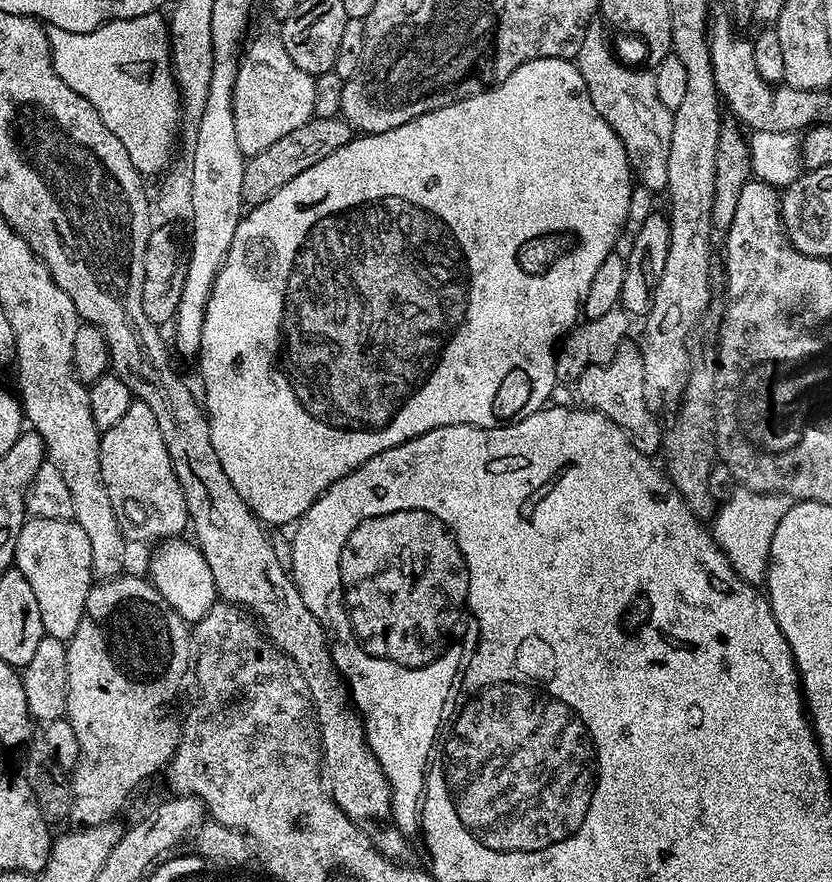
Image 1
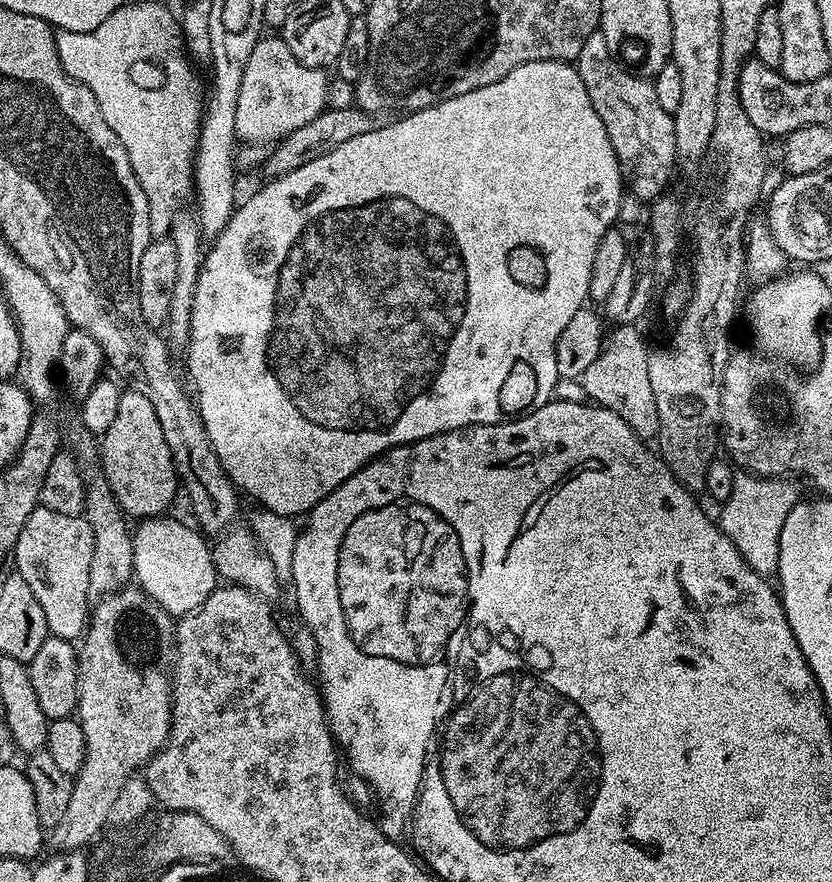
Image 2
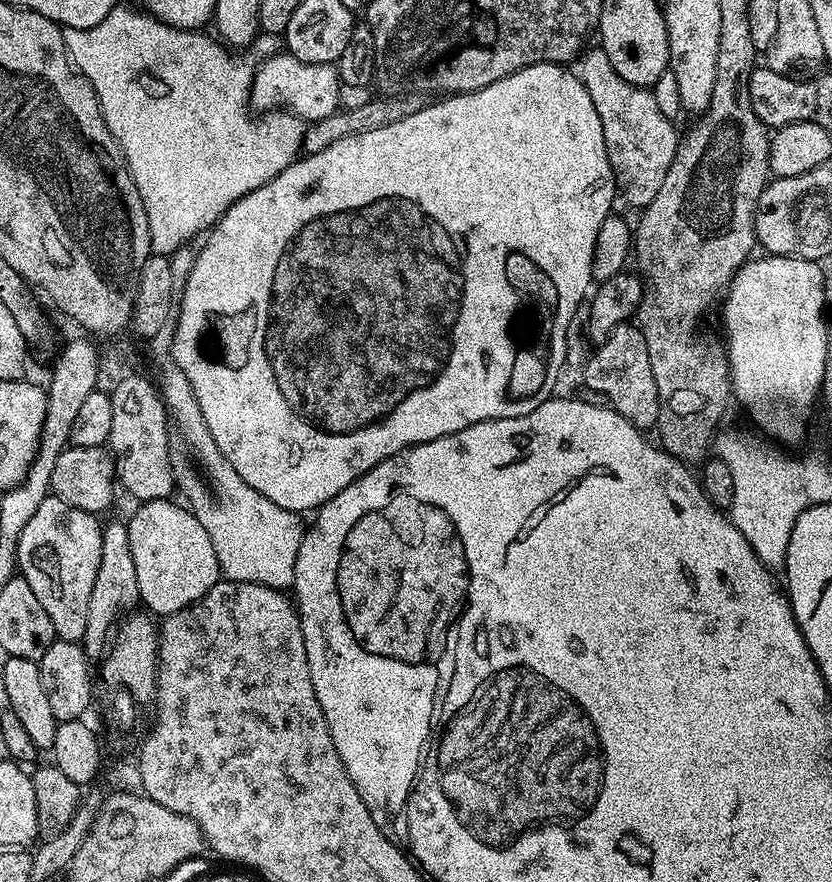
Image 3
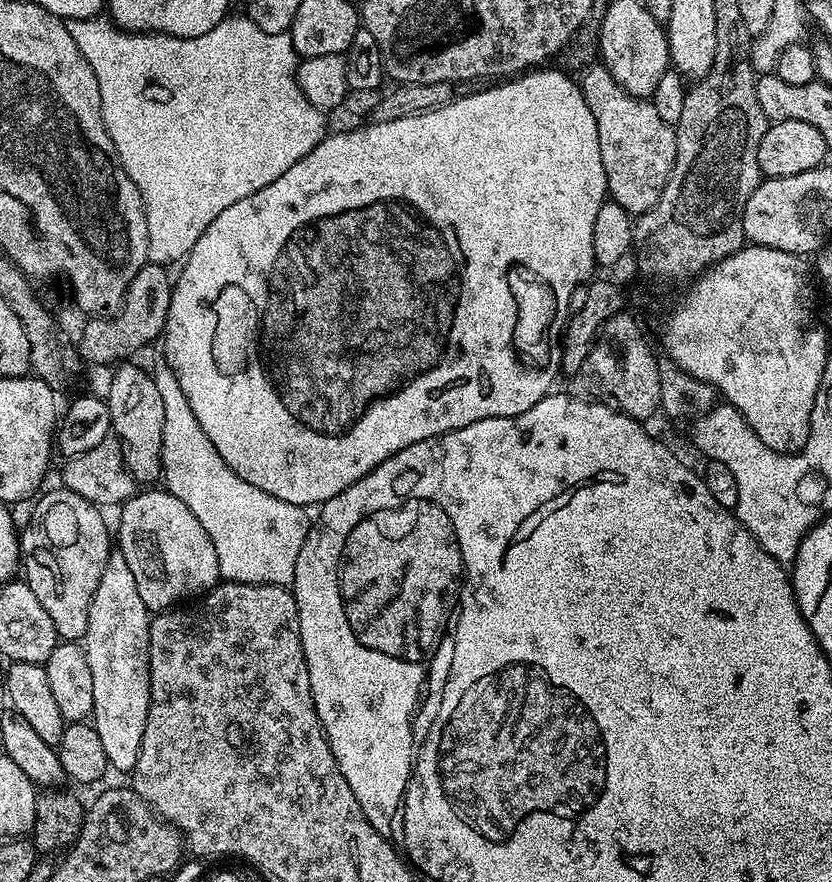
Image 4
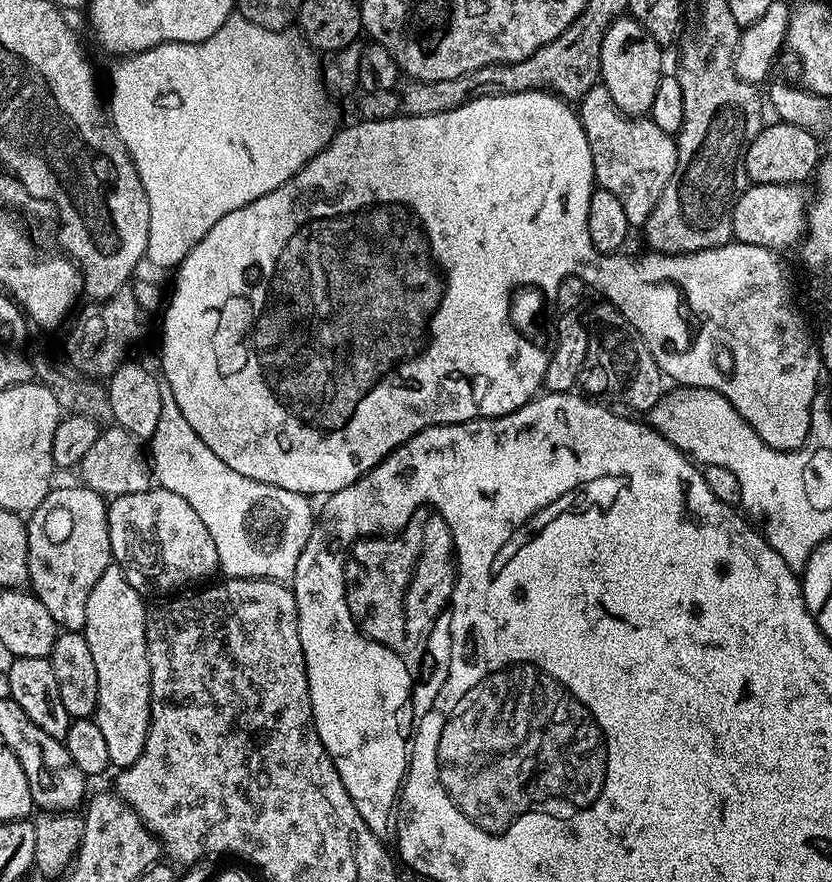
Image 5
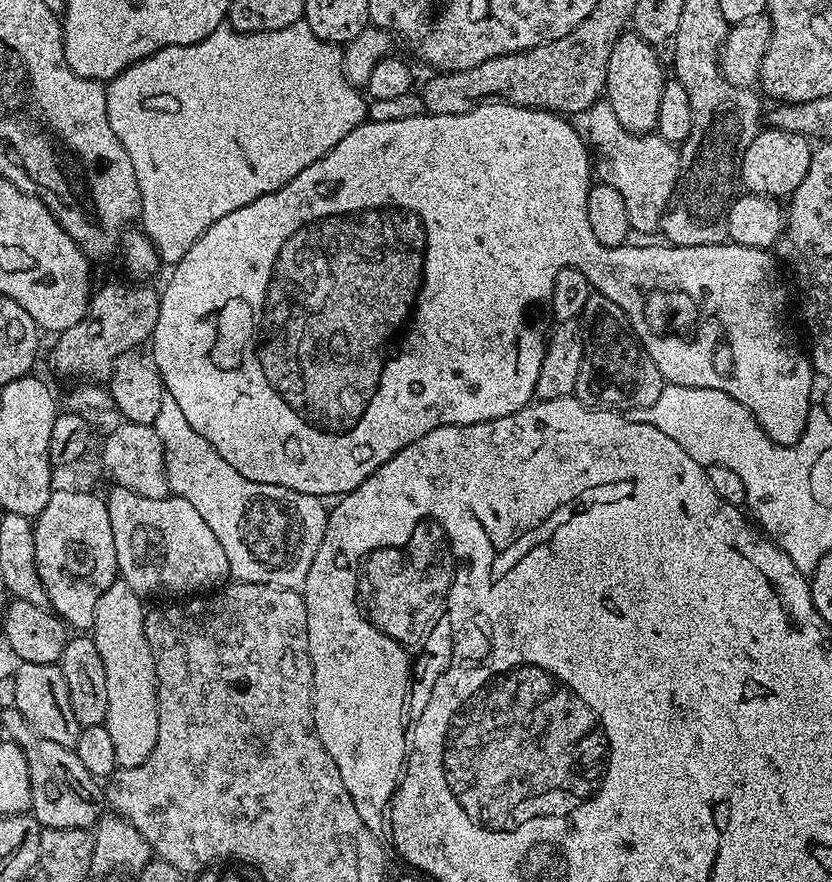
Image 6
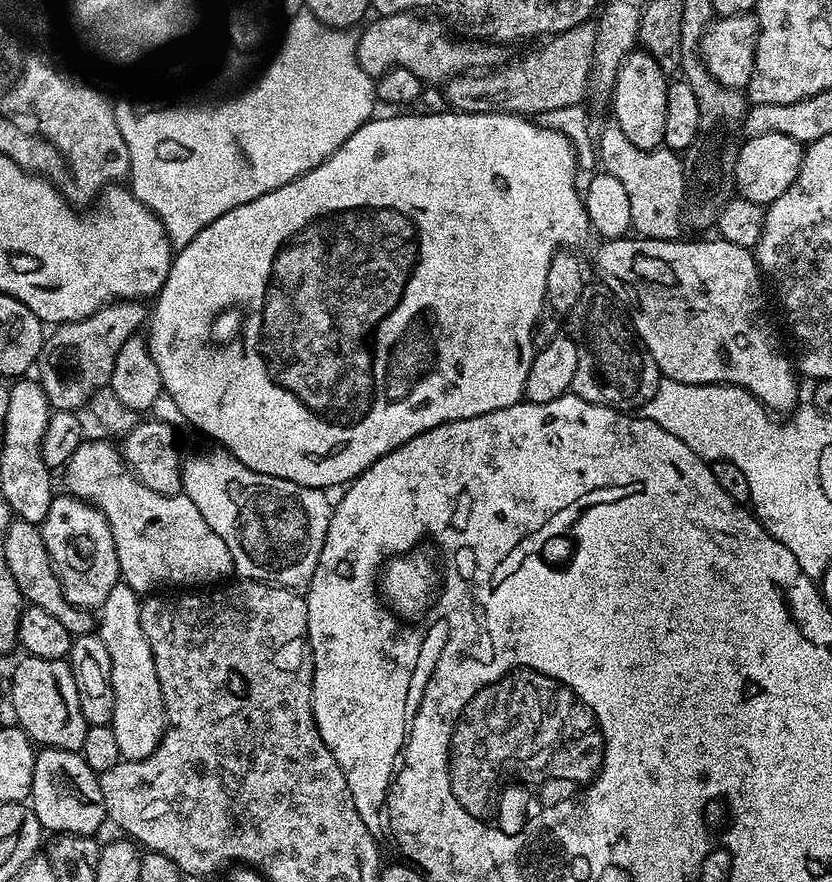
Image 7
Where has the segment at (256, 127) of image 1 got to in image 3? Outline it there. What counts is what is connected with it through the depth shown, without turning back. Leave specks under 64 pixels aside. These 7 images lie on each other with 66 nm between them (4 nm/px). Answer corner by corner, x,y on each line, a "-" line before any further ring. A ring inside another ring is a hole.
286,50
261,59
252,78
250,104
257,113
267,114
277,106
290,110
305,122
315,122
340,108
340,75
335,64
298,62

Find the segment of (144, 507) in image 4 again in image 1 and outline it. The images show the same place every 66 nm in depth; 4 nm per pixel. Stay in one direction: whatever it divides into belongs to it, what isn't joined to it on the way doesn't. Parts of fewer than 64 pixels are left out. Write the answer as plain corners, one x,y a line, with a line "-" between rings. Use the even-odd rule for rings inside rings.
173,538
159,541
152,552
152,561
148,564
147,575
152,585
170,602
170,606
183,620
195,622
201,620
217,603
214,574
210,574
210,566
206,566
206,558
201,554
191,539

